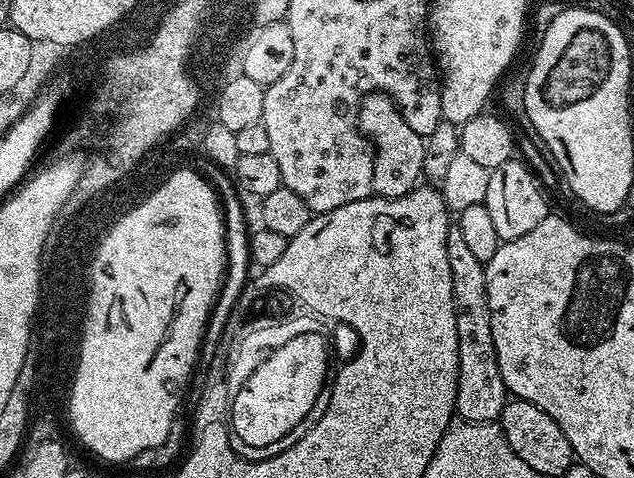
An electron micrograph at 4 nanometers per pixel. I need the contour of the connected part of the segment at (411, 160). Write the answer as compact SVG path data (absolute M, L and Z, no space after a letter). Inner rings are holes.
M374 92L362 98L357 109L357 126L373 148L373 194L398 198L418 185L424 168L425 141L420 129L401 115L402 107L388 94Z

